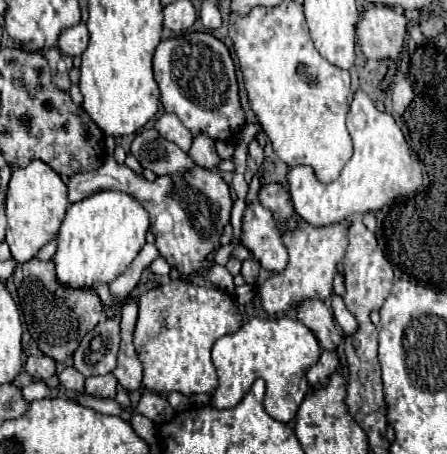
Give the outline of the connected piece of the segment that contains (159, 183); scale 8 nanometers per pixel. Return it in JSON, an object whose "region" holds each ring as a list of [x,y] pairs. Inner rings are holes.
{"region":[[[107,156],[98,171],[90,173],[78,173],[70,177],[68,181],[68,199],[72,203],[82,201],[84,197],[92,193],[84,193],[78,189],[80,183],[92,179],[98,173],[112,175],[118,179],[118,189],[124,193],[132,195],[134,199],[140,201],[140,205],[148,211],[150,215],[150,231],[156,237],[156,247],[160,255],[180,271],[182,277],[196,275],[200,269],[210,267],[210,255],[218,251],[220,247],[220,237],[224,227],[230,223],[230,211],[232,211],[232,197],[230,189],[224,183],[224,179],[216,171],[208,171],[204,167],[192,167],[190,171],[184,171],[182,175],[164,175],[156,177],[154,181],[148,181],[146,177],[138,175],[132,171],[128,165],[118,165],[113,156]],[[170,223],[170,225],[168,225]]]}

